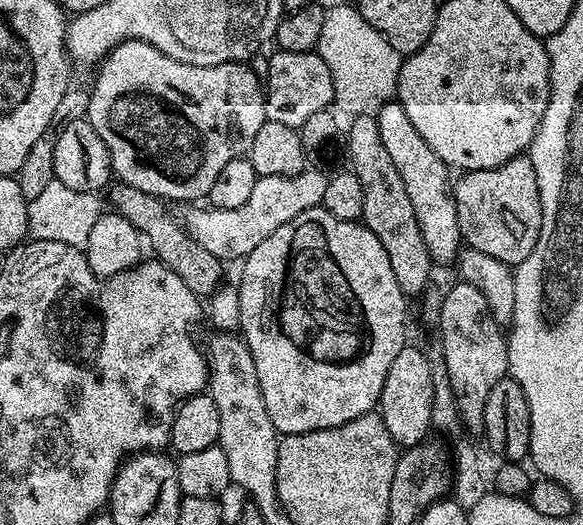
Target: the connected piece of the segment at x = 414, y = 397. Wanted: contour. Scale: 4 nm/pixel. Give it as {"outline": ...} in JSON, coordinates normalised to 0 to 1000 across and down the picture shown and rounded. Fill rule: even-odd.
{"outline":[[[700,657],[681,672],[660,718],[660,741],[654,741],[647,787],[660,802],[660,817],[667,817],[667,832],[674,832],[686,853],[712,851],[734,834],[732,821],[741,819],[743,731],[731,667],[717,669],[710,657]]]}

